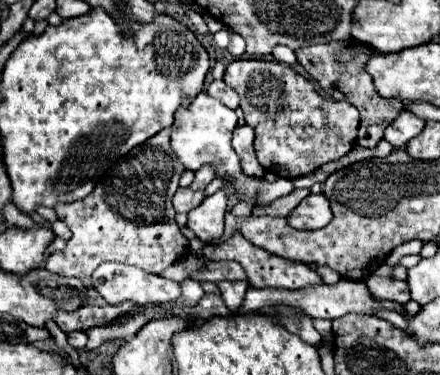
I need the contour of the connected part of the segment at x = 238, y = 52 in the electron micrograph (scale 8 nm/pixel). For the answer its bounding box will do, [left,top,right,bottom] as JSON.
[226,33,246,58]

